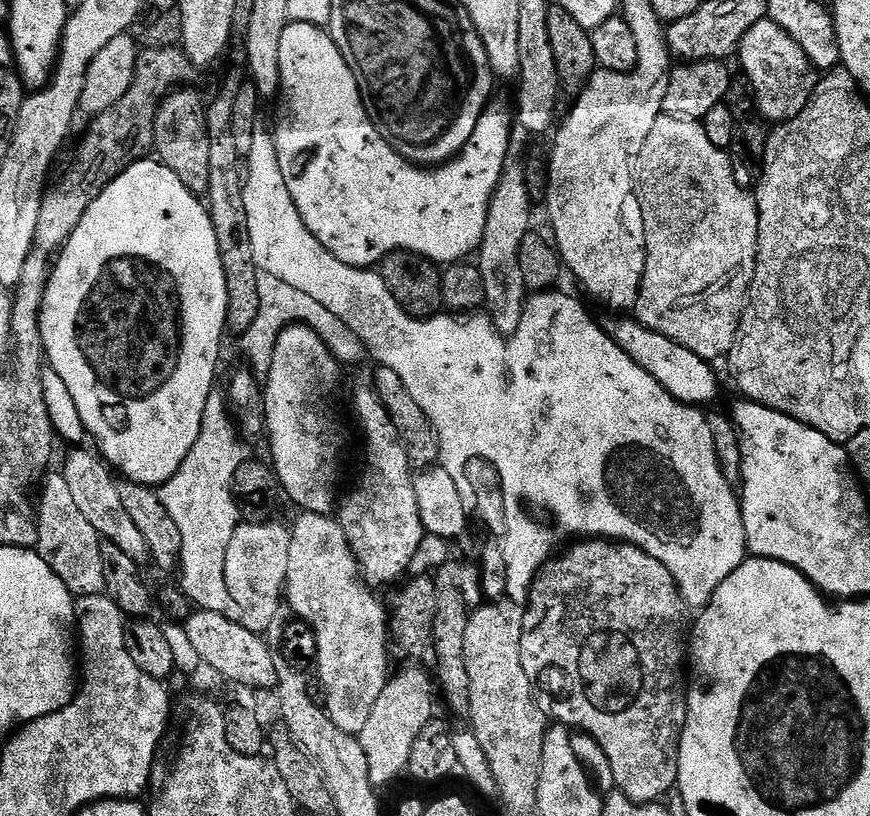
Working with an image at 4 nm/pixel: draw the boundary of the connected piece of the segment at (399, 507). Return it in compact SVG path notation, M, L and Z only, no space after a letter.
M375 387L354 389L352 408L356 411L356 420L360 423L361 434L364 435L364 473L356 484L356 492L339 501L338 523L346 534L350 550L360 566L360 576L372 586L392 584L407 568L413 567L414 554L420 549L426 535L418 510L418 494L414 494L413 466L406 458L406 450L402 446L398 430Z

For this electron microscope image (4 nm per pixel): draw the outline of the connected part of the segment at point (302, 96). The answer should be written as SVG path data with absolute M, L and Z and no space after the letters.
M290 22L286 30L282 30L282 43L280 56L280 94L278 105L280 104L280 121L274 127L274 139L276 142L276 153L278 154L278 166L282 170L282 178L286 178L286 190L290 190L290 198L294 198L294 206L306 222L306 230L338 258L346 266L354 266L365 270L379 265L381 260L387 258L391 252L413 252L419 256L425 256L437 266L449 266L457 262L464 262L469 259L479 249L483 242L483 232L486 230L488 211L491 206L491 198L495 188L502 178L503 170L510 161L508 151L512 148L512 124L514 128L514 116L511 111L508 112L500 104L489 103L484 112L478 118L478 126L474 126L474 134L466 142L466 146L459 154L452 157L451 160L445 160L439 166L424 167L413 164L404 156L399 156L387 140L384 139L379 128L372 123L368 117L368 112L364 108L364 100L360 97L358 82L354 78L351 66L346 62L346 58L338 50L338 46L333 42L331 35L321 25L307 24L306 22Z

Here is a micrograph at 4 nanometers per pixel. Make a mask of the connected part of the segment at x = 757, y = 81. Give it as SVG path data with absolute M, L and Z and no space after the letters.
M765 18L765 19L757 22L757 24L755 24L754 26L750 26L750 30L746 34L746 38L742 38L742 42L740 43L740 51L738 53L738 61L739 60L740 60L741 66L744 67L745 74L748 75L748 84L749 85L747 84L747 87L750 89L750 92L751 92L750 87L752 87L752 92L754 95L756 95L756 108L758 111L761 112L761 113L760 112L757 112L757 113L759 113L759 115L761 117L763 117L763 119L765 121L783 122L786 120L790 120L790 119L792 119L793 116L796 115L797 112L800 111L801 108L804 107L804 105L806 103L806 100L804 97L804 95L805 95L804 79L807 78L808 72L810 73L810 65L808 63L808 59L806 58L806 54L802 50L802 46L798 46L798 42L794 42L794 38L790 38L784 30L779 28L779 26L777 26L776 23L774 23L774 21Z

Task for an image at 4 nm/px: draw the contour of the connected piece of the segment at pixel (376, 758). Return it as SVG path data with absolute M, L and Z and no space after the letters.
M412 662L416 664L408 664L400 673L393 675L388 681L388 685L382 690L382 694L378 694L378 702L374 702L374 710L370 710L370 718L366 718L366 726L362 726L359 734L359 742L362 750L366 754L366 766L370 774L370 782L374 786L380 784L388 784L391 780L396 780L401 775L405 775L408 763L410 762L410 750L414 746L414 742L418 738L418 734L422 734L425 726L433 723L432 716L432 688L434 692L434 680L423 663Z

